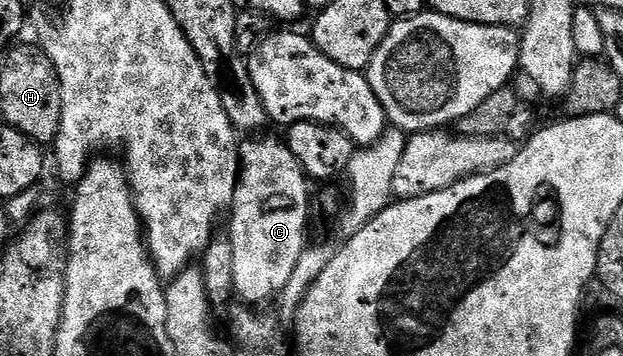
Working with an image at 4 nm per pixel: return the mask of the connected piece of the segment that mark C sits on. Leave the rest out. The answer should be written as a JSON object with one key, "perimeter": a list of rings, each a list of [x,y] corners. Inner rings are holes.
{"perimeter":[[[250,137],[240,147],[240,170],[234,204],[229,209],[232,245],[232,277],[237,296],[246,305],[266,303],[278,297],[295,272],[300,255],[308,246],[310,187],[300,161],[292,157],[281,138]]]}

